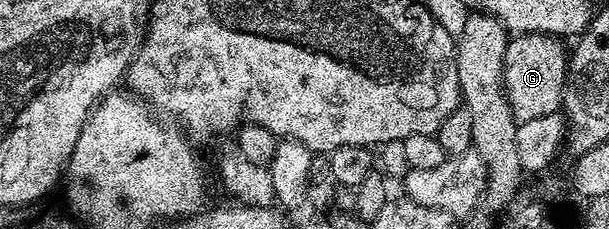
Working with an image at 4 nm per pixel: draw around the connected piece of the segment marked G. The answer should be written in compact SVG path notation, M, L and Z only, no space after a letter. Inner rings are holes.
M519 33L514 36L513 50L505 53L503 89L511 102L511 112L517 121L542 115L554 115L560 110L563 89L567 85L568 52L556 36L542 33ZM531 46L531 51L527 51Z

